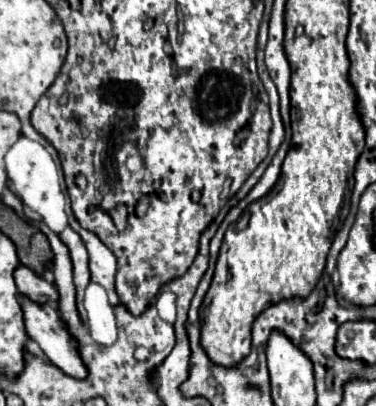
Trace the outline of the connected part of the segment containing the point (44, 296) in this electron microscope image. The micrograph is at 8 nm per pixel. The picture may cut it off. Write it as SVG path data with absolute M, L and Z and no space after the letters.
M18 265L14 269L14 281L18 285L18 291L36 303L56 303L58 301L58 291L54 289L54 285L44 281L40 275L36 275L26 265Z

